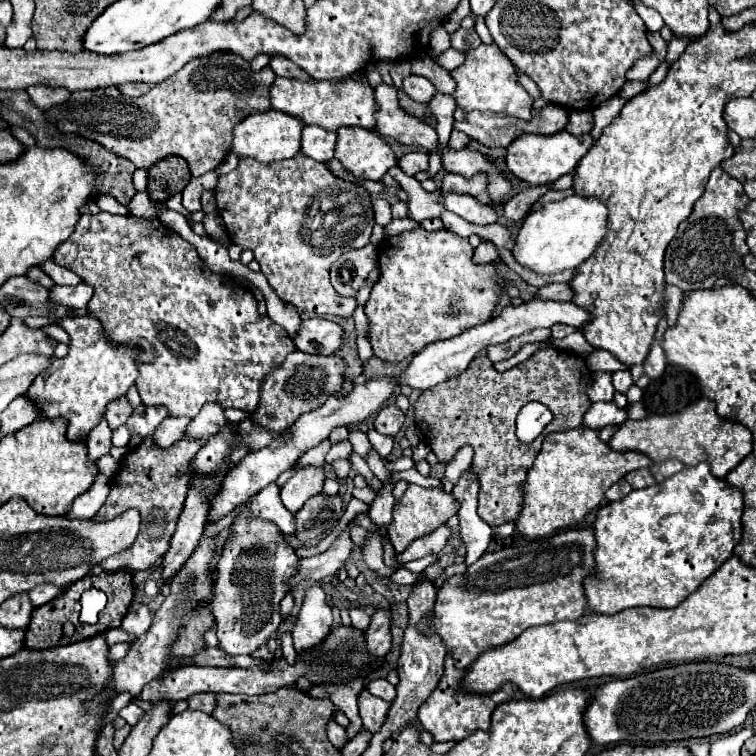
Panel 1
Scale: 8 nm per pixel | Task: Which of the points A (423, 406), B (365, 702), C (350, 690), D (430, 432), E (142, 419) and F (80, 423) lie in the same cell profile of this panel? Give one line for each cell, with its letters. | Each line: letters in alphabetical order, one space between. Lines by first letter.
A D
B
C
E
F

